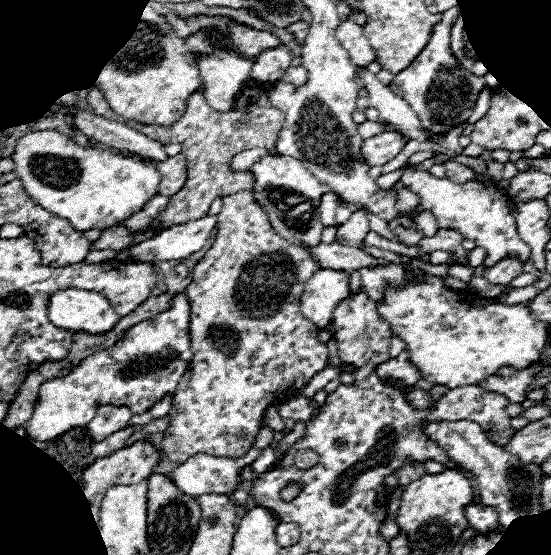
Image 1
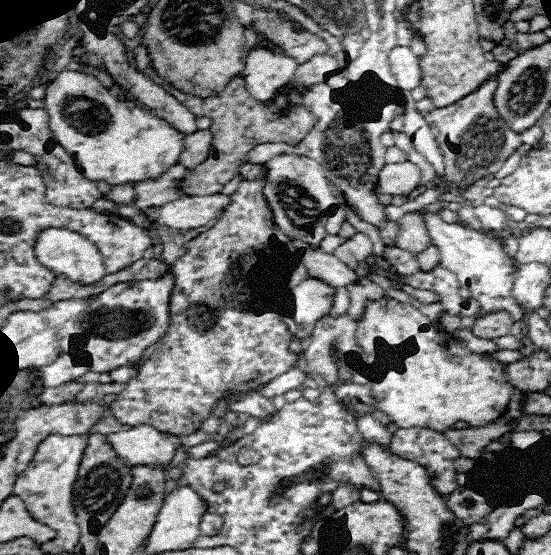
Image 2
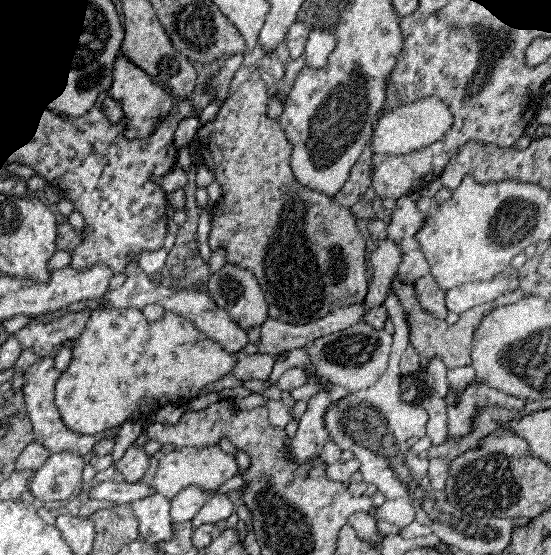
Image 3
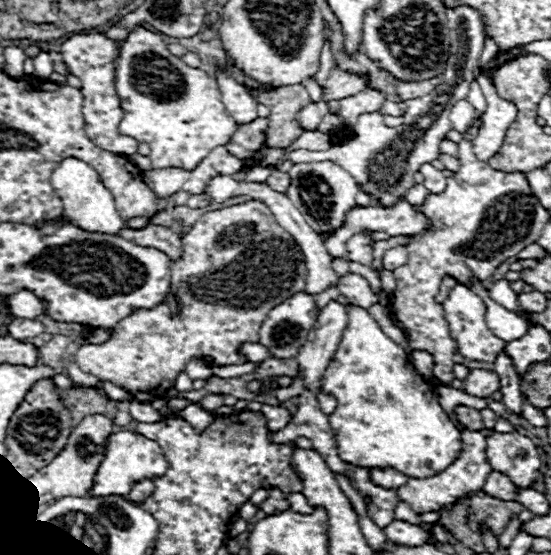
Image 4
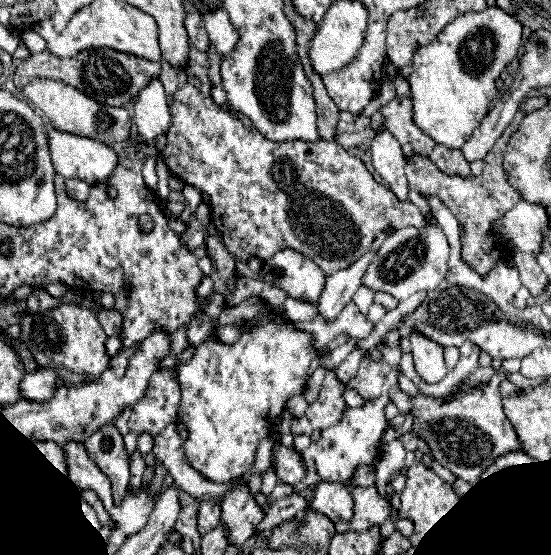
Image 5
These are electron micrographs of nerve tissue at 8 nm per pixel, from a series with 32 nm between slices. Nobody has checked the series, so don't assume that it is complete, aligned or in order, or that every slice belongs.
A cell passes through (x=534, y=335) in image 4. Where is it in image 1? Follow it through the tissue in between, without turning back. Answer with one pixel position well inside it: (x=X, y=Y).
(x=532, y=216)

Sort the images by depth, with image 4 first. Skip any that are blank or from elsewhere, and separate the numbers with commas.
4, 3, 5, 2, 1

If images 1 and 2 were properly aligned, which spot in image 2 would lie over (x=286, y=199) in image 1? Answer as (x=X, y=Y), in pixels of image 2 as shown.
(x=297, y=200)

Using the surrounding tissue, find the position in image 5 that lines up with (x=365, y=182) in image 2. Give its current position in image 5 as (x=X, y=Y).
(x=423, y=329)

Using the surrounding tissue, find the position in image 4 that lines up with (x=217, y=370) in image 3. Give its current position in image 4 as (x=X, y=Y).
(x=368, y=326)

